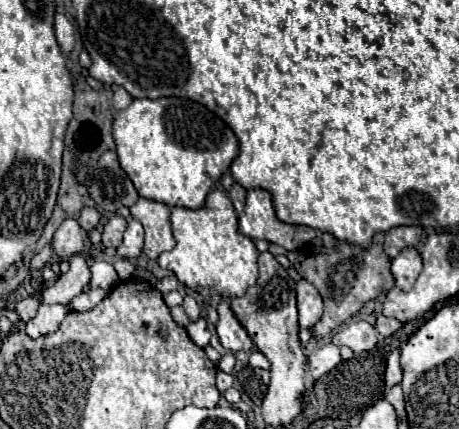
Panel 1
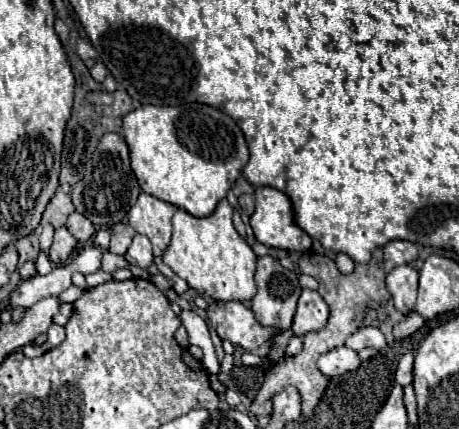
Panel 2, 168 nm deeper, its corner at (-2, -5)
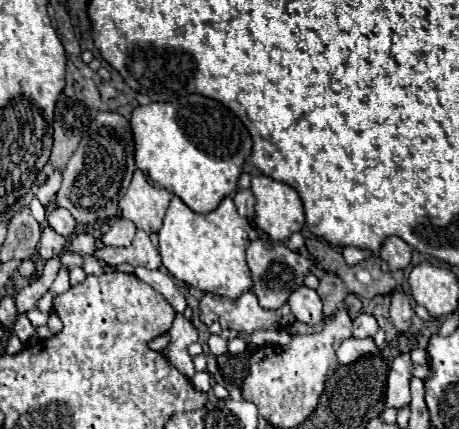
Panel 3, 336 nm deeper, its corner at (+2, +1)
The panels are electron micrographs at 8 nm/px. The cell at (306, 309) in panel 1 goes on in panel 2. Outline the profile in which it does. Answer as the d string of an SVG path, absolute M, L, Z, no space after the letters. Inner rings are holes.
M302 289L302 295L298 299L298 309L294 315L292 331L294 335L306 335L310 331L320 331L328 321L328 305L320 297L318 291Z

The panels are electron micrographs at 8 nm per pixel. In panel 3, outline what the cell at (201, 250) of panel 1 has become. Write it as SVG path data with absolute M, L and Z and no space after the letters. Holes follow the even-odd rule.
M172 197L158 237L162 263L178 281L230 299L236 299L244 291L250 291L252 277L246 265L246 245L250 243L250 239L244 231L244 219L238 215L236 205L230 197L226 197L218 205L218 209L206 215L194 213L182 203L180 197Z

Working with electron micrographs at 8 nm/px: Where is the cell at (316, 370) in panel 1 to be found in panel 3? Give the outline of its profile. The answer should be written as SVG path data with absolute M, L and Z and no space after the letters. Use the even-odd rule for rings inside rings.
M350 337L340 345L336 355L338 355L338 361L346 365L346 363L356 361L358 357L364 357L364 355L370 355L370 353L376 353L376 351L378 351L378 347L376 347L372 337L366 337L366 339Z

